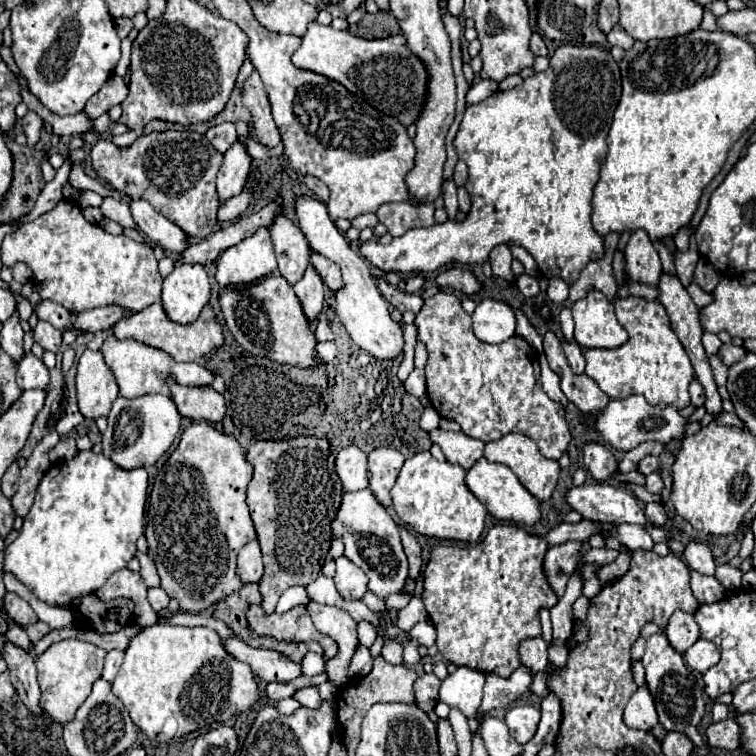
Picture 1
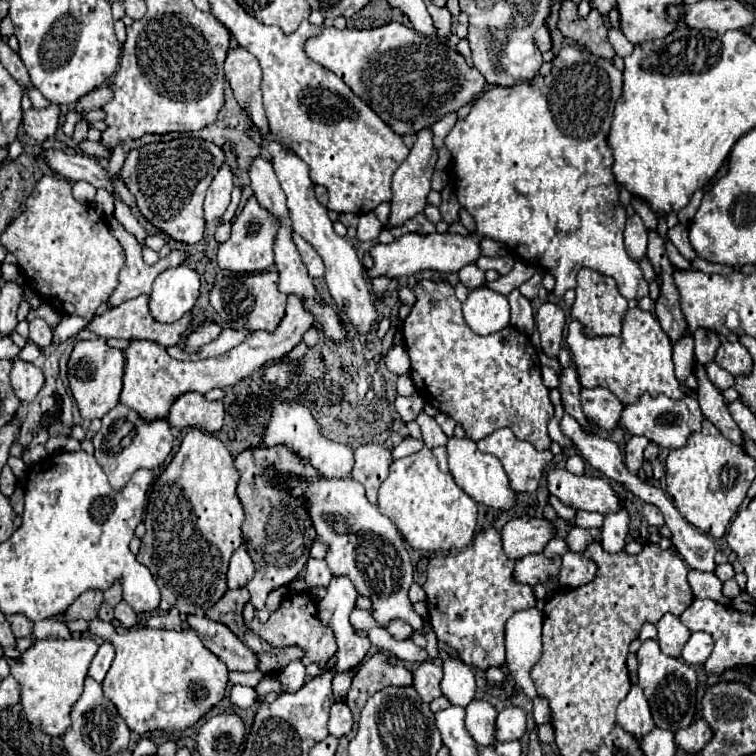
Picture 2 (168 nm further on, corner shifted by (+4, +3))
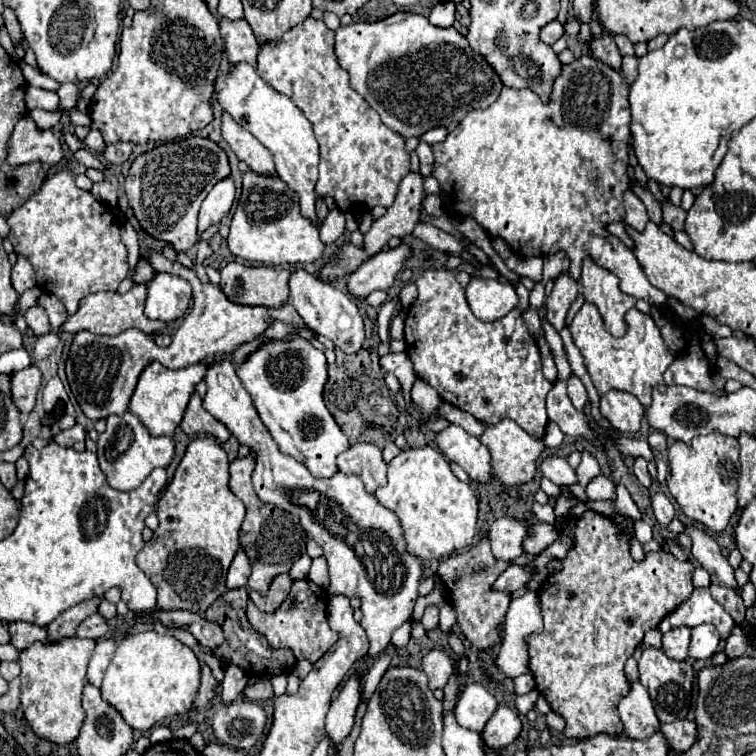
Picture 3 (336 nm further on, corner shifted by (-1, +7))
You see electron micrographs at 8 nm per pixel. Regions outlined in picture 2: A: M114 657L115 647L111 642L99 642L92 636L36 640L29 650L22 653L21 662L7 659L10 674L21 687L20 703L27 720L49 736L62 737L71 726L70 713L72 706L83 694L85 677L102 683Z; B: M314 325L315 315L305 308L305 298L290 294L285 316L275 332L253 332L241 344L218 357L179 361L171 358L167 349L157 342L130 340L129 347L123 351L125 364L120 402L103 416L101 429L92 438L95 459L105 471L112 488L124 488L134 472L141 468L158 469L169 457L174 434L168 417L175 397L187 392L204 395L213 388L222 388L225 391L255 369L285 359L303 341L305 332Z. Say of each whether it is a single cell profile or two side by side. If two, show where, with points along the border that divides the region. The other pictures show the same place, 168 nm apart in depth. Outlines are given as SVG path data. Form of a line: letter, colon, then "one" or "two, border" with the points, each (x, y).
A: two, border (99, 642), (88, 667), (88, 676)
B: two, border (120, 402), (125, 403), (146, 419), (153, 419), (155, 417), (165, 417), (167, 419)

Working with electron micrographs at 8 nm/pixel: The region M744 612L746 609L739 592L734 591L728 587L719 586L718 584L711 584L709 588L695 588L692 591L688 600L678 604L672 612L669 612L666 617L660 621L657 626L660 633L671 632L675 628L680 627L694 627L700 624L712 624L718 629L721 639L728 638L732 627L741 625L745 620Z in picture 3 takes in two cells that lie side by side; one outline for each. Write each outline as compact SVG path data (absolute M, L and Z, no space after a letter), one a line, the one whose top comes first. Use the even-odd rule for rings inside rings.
M711 584L709 592L712 598L724 608L724 611L732 616L734 622L741 625L742 621L745 620L744 612L746 612L746 609L739 592L718 584Z
M695 588L688 600L678 604L657 626L660 633L671 632L675 628L712 624L718 629L721 639L728 638L736 622L724 608L714 600L709 588Z

